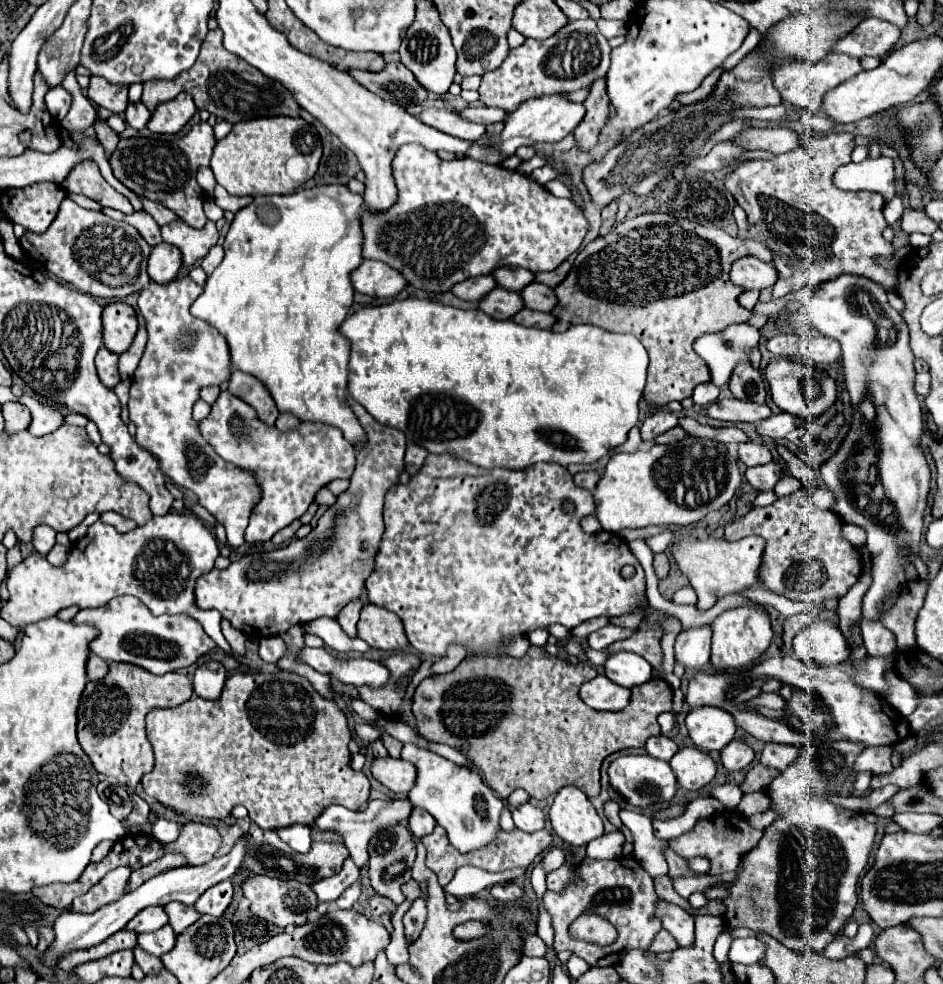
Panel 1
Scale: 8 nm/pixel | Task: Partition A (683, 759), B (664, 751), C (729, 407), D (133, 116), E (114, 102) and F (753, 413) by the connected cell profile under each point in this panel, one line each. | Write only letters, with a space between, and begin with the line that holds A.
A
B
C F
D
E

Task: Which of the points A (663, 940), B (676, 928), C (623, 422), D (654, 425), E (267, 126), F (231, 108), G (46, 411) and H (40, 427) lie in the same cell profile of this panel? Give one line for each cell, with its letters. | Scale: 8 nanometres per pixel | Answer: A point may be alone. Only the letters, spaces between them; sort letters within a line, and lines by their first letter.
A
B
C
D
E
F
G H

